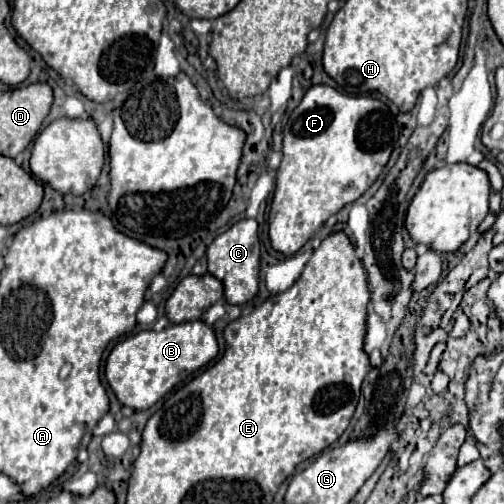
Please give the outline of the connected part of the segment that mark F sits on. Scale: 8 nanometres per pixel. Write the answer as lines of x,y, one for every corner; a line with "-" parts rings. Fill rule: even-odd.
311,86
301,104
289,116
283,130
283,160
277,170
277,188
269,212
269,238
277,252
295,254
319,230
319,226
345,204
355,202
381,174
399,138
391,110
373,96
345,96
331,86

